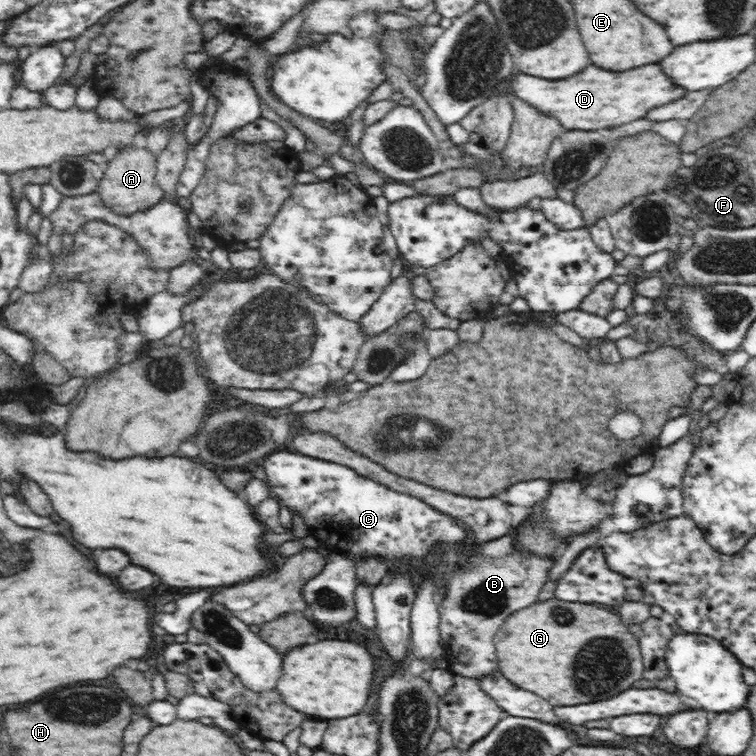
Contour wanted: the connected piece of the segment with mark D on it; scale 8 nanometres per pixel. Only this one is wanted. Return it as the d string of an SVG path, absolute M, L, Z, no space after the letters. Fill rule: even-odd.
M658 64L640 66L628 72L610 72L598 66L586 68L578 76L570 76L570 80L538 80L536 76L518 74L512 84L514 95L522 100L530 100L529 104L542 108L542 113L558 116L565 129L596 131L601 128L612 129L628 122L642 118L648 110L656 106L664 106L674 102L686 94L684 88L674 86L660 70Z

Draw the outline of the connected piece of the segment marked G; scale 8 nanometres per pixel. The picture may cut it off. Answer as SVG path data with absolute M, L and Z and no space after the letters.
M554 597L546 602L535 602L522 612L514 612L514 616L510 616L510 620L498 630L493 643L503 677L518 688L526 688L545 698L554 707L606 700L630 688L633 682L643 678L642 672L645 671L637 637L630 633L618 614L593 604L562 604L562 600Z

